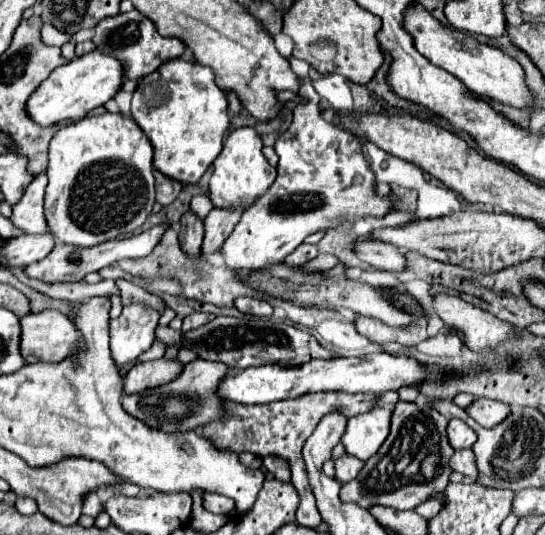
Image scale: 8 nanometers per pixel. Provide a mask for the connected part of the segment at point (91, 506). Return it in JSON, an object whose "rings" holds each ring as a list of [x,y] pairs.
{"rings":[[[90,493],[90,497],[86,497],[86,505],[84,505],[84,515],[90,517],[98,517],[98,513],[104,509],[102,499],[96,493]]]}

